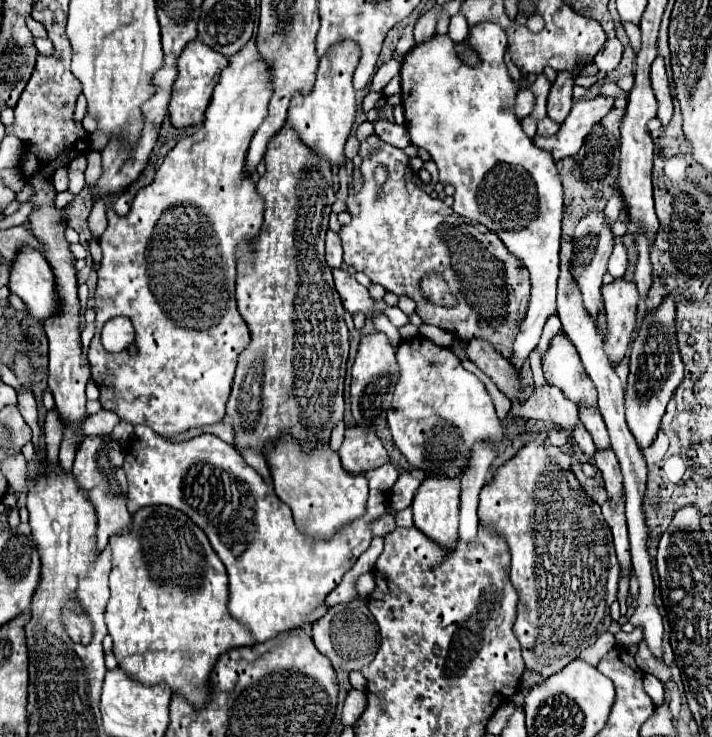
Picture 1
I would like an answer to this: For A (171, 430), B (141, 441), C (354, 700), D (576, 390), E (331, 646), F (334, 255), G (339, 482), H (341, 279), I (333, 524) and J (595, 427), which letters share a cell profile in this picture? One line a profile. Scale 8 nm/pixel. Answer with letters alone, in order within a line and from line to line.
A
B
C
D
E
F
G I
H
J

